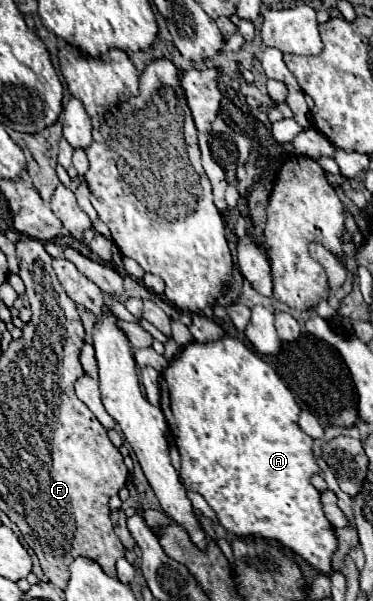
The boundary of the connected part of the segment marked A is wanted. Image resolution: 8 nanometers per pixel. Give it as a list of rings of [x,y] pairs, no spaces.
[[[224,337],[224,339],[216,341],[216,343],[214,341],[212,343],[190,343],[190,345],[186,345],[182,349],[180,357],[170,361],[168,367],[164,369],[162,379],[160,379],[160,393],[162,393],[160,409],[166,415],[170,433],[174,437],[174,443],[176,443],[176,447],[180,451],[180,459],[182,459],[180,475],[184,477],[184,483],[186,483],[186,487],[190,491],[196,491],[196,493],[200,493],[206,499],[206,503],[216,513],[220,525],[224,529],[236,533],[238,537],[242,537],[242,535],[256,535],[256,537],[276,539],[282,545],[290,547],[296,555],[306,559],[312,567],[318,567],[322,573],[330,573],[330,563],[332,563],[332,555],[334,555],[334,551],[338,547],[338,541],[336,541],[332,525],[324,517],[322,503],[320,503],[320,493],[310,483],[310,477],[320,471],[320,467],[316,465],[316,461],[312,457],[312,437],[308,437],[304,431],[300,431],[300,427],[298,427],[300,407],[296,405],[292,393],[286,389],[282,379],[276,375],[276,371],[266,361],[262,361],[252,349],[248,349],[240,339],[234,339],[234,337]]]

